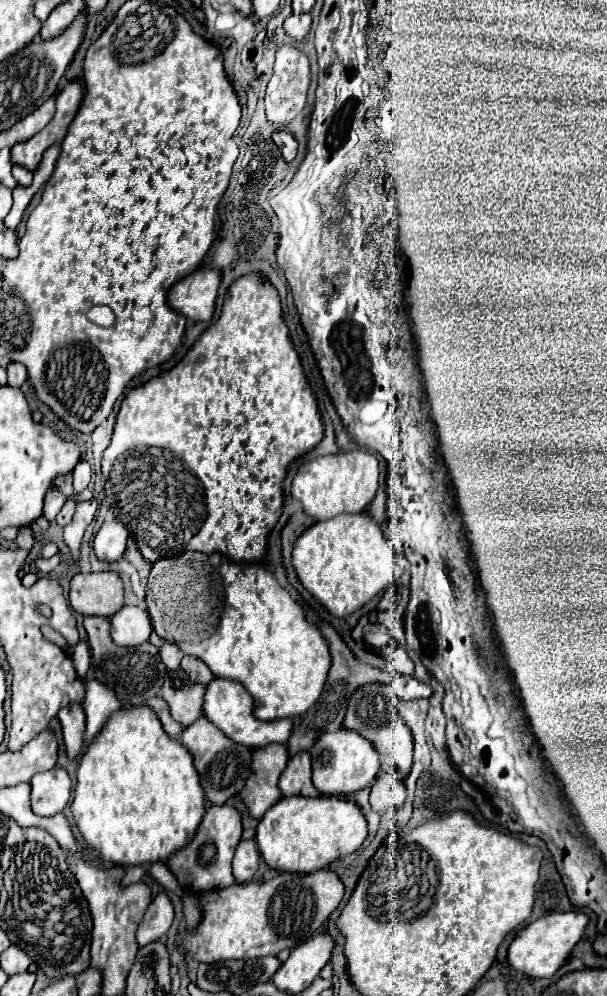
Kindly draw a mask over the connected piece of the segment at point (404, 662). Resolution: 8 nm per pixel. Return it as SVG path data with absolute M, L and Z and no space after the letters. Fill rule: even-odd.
M389 642L385 650L381 650L381 656L387 660L389 668L397 670L397 672L403 672L403 674L413 674L413 662L411 658L407 656L405 648L399 646L397 642Z

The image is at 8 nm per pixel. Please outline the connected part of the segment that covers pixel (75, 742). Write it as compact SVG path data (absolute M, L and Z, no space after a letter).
M73 702L69 708L61 708L57 718L59 718L61 730L63 730L65 752L69 758L77 758L81 752L81 742L83 742L83 732L85 732L83 706Z

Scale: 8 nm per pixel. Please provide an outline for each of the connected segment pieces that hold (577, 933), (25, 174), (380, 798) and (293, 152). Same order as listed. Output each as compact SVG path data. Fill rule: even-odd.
M571 910L571 912L553 912L547 914L531 924L527 924L521 932L517 932L517 936L511 940L509 948L507 948L507 962L523 972L529 978L551 978L569 958L573 946L579 942L579 938L583 936L583 930L587 926L589 918L587 914L579 912L579 910Z
M13 166L13 176L17 178L17 182L21 184L21 186L29 186L31 184L31 180L33 180L33 172L31 170L27 170L25 166Z
M383 774L377 776L377 780L371 786L371 808L379 814L389 810L399 810L405 804L405 788L403 780L395 774Z
M277 130L277 132L273 132L271 138L273 138L273 142L281 148L285 160L293 160L293 158L297 156L297 146L299 146L299 142L297 142L297 138L295 138L289 130Z

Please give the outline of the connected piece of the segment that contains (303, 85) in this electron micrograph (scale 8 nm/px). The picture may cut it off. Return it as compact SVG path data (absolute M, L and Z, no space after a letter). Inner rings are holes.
M291 40L283 42L281 46L277 46L277 60L275 60L275 72L267 84L267 92L265 92L265 110L267 110L267 120L275 126L275 128L285 128L295 116L297 112L303 110L305 100L307 100L307 88L309 88L309 80L311 80L311 70L309 70L309 58L303 50L299 50L299 46Z

